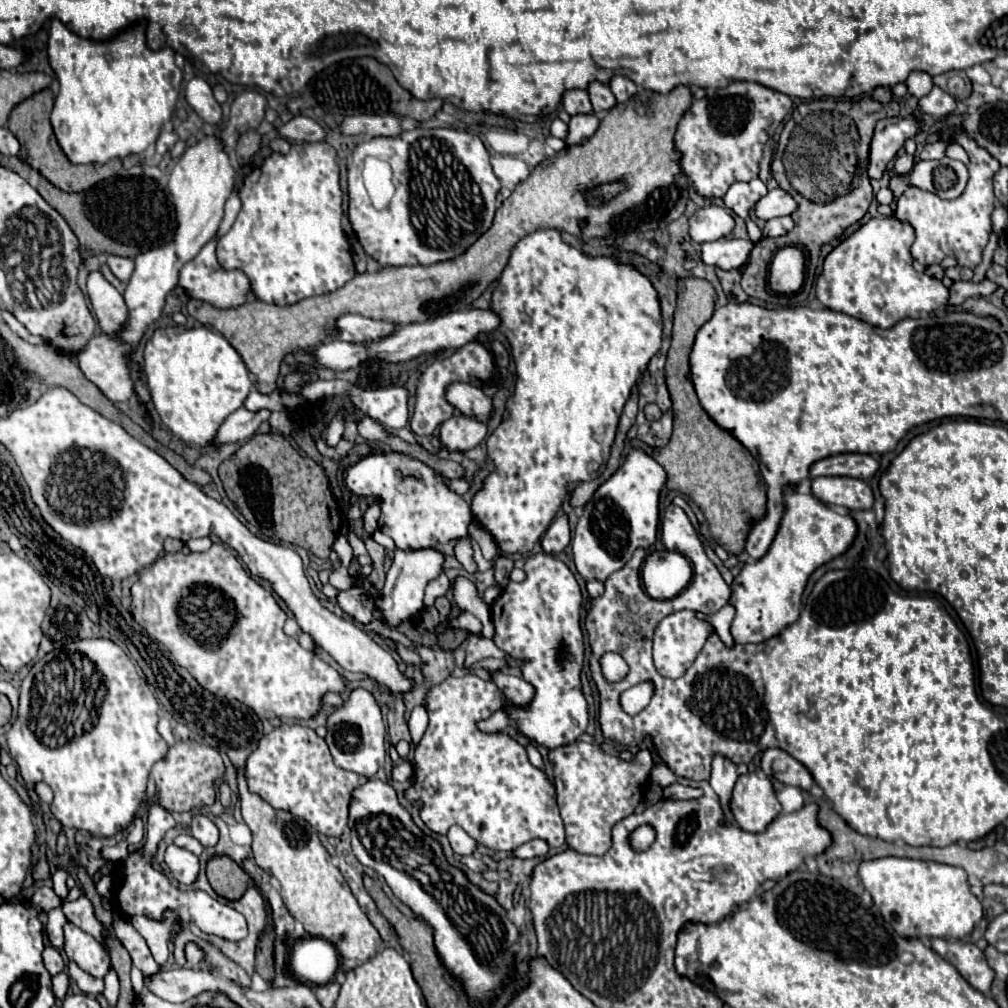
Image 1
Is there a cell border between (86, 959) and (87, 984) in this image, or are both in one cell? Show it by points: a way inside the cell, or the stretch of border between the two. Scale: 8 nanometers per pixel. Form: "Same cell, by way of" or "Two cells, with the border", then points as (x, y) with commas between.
Two cells, with the border (68, 961), (75, 962), (89, 975), (104, 979)

